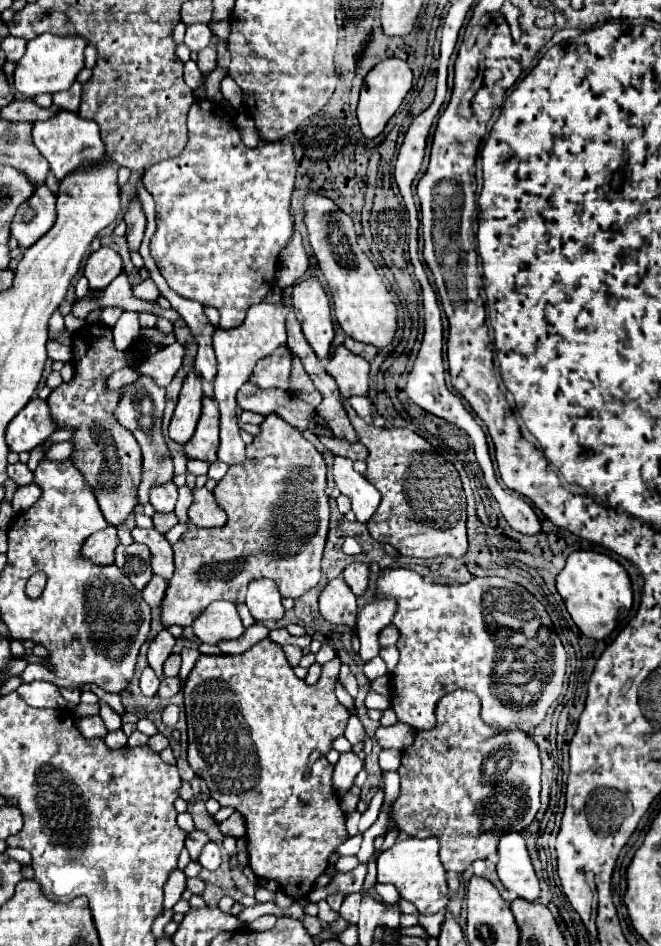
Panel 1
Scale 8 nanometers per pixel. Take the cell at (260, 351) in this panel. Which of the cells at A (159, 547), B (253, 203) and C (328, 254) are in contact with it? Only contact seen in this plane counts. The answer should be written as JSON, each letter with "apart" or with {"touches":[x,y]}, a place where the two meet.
{"A":"apart","B":{"touches":[242,320]},"C":"apart"}

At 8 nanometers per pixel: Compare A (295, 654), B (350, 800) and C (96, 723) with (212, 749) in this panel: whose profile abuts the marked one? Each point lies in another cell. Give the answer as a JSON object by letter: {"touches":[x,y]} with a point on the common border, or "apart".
{"A":{"touches":[286,658]},"B":{"touches":[341,807]},"C":"apart"}

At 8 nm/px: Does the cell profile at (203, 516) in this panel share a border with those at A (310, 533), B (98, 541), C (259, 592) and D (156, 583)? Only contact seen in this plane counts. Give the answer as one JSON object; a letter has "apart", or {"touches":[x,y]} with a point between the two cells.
{"A":{"touches":[221,508]},"B":"apart","C":"apart","D":"apart"}

